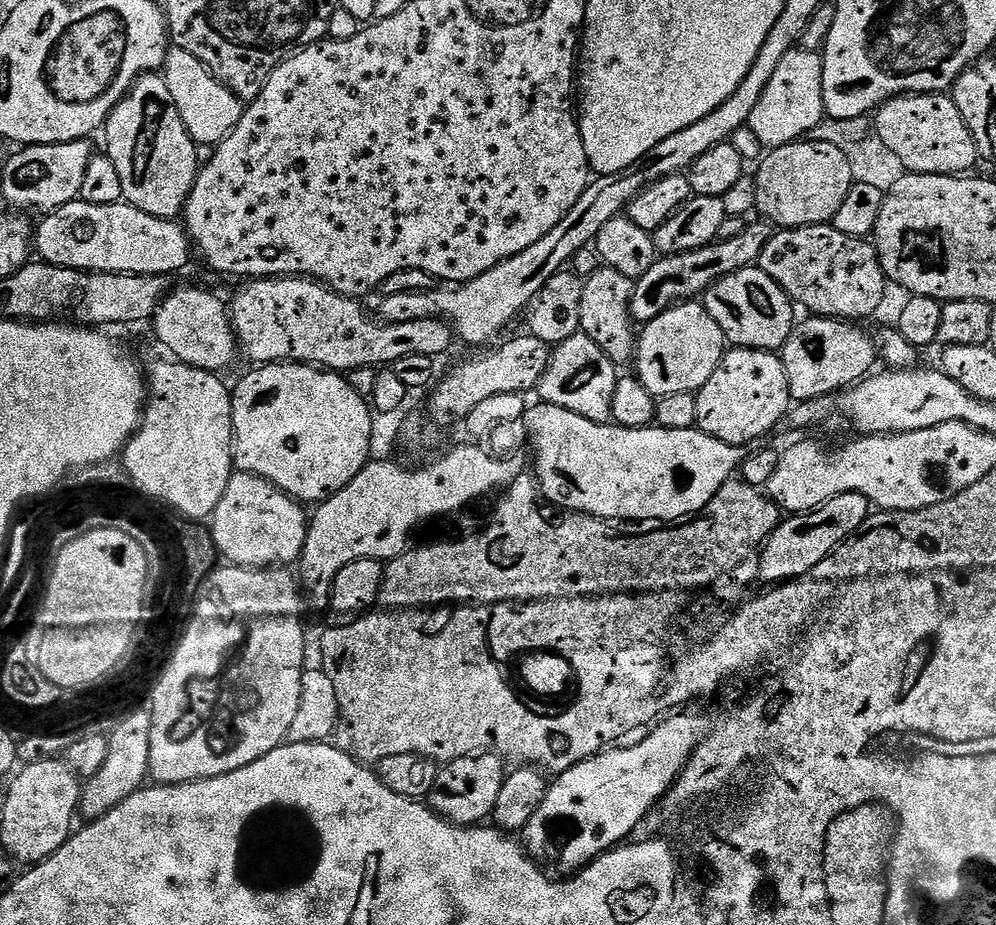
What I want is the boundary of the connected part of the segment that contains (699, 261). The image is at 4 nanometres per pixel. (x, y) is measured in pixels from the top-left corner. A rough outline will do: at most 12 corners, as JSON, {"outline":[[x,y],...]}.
{"outline":[[773,225],[661,255],[634,280],[633,321],[703,297],[759,261]]}

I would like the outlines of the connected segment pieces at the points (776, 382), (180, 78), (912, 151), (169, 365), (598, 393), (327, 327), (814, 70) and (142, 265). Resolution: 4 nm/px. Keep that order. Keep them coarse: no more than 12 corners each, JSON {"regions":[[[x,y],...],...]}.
{"regions":[[[729,347],[696,427],[752,446],[793,398],[776,352]],[[169,47],[162,75],[196,145],[220,144],[244,117],[194,54]],[[948,94],[881,104],[874,132],[909,173],[962,176],[974,138]],[[167,359],[128,467],[189,521],[234,474],[232,394]],[[583,334],[552,348],[539,399],[612,419],[617,365]],[[306,276],[252,278],[230,300],[256,366],[337,374],[433,358],[443,320],[371,320]],[[790,49],[730,143],[746,162],[826,119],[823,57]],[[77,198],[34,228],[43,263],[171,277],[183,223]]]}

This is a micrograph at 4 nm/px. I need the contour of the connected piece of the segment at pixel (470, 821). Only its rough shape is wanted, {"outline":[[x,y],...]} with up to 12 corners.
{"outline":[[481,752],[447,761],[426,803],[452,824],[491,817],[506,764]]}

